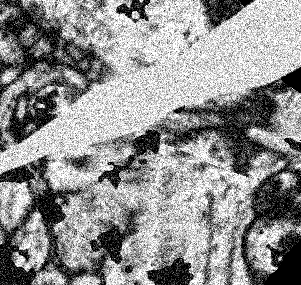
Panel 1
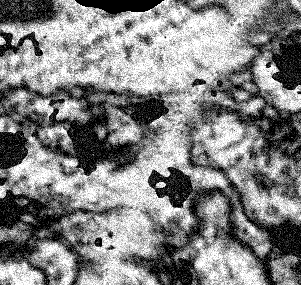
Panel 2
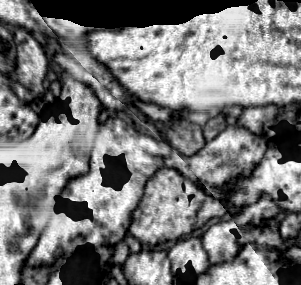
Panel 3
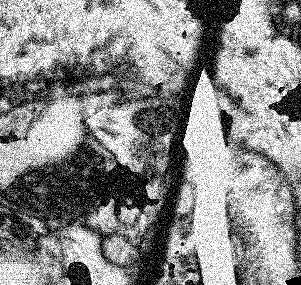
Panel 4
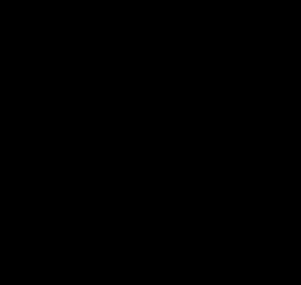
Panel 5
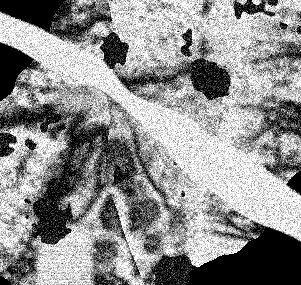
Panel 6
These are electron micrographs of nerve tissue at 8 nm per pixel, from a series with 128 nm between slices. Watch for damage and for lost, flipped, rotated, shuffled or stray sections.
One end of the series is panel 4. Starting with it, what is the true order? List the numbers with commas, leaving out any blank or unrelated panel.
4, 6, 1, 3, 2

